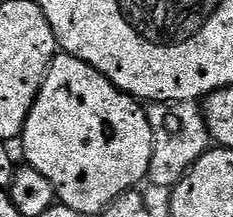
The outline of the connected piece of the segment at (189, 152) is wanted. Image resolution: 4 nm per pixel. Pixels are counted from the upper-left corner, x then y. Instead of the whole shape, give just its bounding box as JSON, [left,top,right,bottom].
[145,102,211,189]

